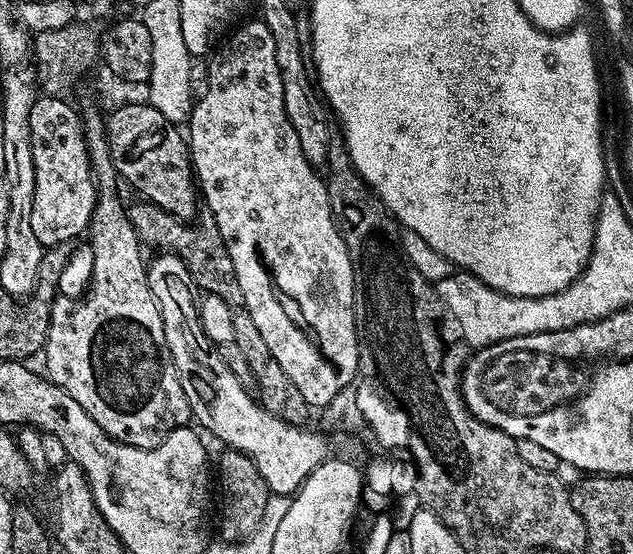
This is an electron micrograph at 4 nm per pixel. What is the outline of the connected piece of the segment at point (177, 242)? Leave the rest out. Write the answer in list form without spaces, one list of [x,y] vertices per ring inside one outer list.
[[[138,202],[128,208],[128,215],[140,242],[146,248],[153,248],[153,251],[179,255],[191,273],[192,282],[198,288],[200,286],[202,292],[217,294],[233,307],[232,311],[236,315],[239,315],[239,306],[243,306],[244,303],[244,293],[241,290],[240,281],[237,280],[237,273],[232,258],[229,257],[227,245],[214,220],[203,217],[204,219],[200,218],[198,221],[188,223],[159,209],[153,203]]]

